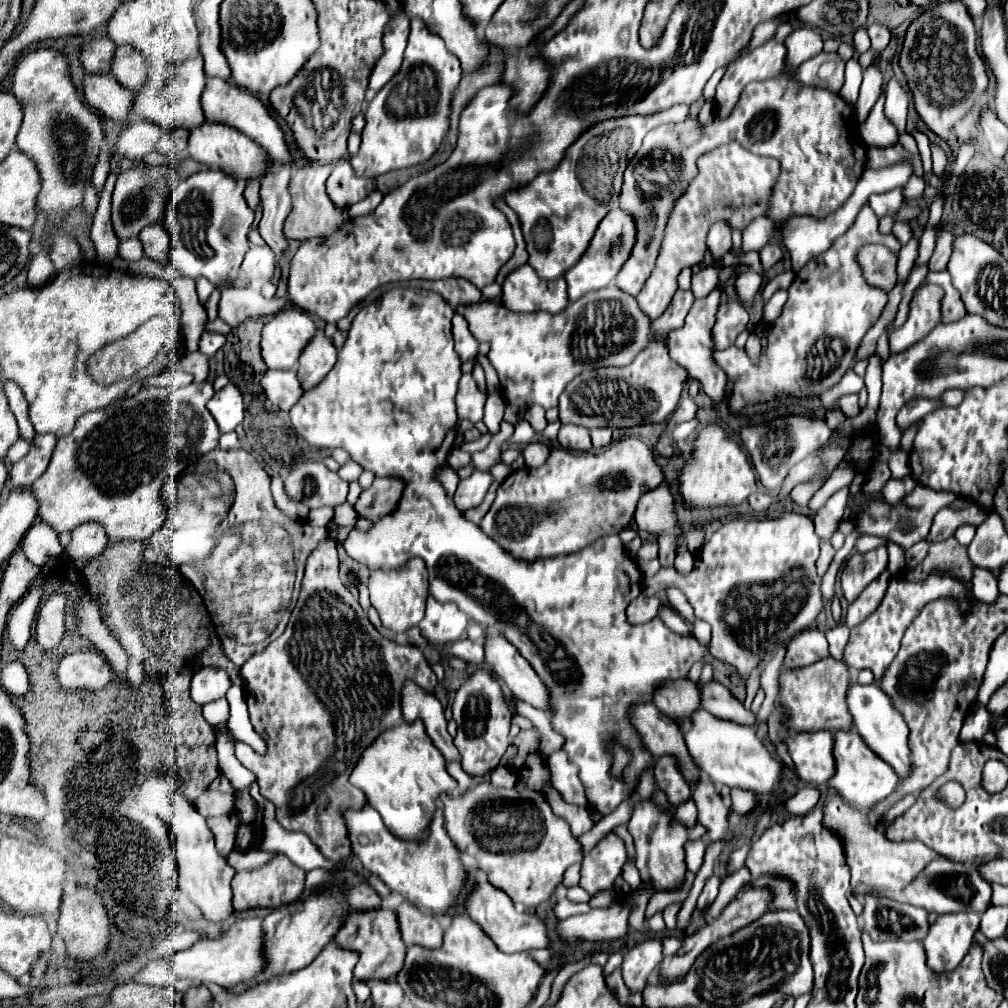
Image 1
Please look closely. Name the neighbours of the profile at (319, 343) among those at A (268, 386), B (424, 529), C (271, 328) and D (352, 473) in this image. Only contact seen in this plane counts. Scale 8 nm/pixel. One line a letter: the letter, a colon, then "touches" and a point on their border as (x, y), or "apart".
A: touches (297, 377)
B: touches (326, 374)
C: touches (307, 343)
D: apart

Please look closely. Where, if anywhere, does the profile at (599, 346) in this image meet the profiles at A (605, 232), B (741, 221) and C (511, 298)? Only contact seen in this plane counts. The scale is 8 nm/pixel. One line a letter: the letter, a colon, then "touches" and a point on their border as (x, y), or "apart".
A: touches (591, 291)
B: touches (641, 311)
C: touches (535, 311)

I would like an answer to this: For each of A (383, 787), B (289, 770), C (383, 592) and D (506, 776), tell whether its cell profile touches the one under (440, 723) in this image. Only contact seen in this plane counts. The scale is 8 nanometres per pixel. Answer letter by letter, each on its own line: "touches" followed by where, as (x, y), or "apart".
A: touches (428, 736)
B: touches (400, 694)
C: apart
D: apart

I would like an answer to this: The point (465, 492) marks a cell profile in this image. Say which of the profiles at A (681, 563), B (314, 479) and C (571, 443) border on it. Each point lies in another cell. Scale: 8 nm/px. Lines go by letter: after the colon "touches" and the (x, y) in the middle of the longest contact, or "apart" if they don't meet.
A: apart
B: apart
C: apart

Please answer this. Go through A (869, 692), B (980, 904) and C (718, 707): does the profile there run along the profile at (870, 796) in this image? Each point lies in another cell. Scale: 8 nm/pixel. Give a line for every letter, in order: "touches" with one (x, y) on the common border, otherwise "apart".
A: touches (875, 753)
B: touches (850, 804)
C: apart

